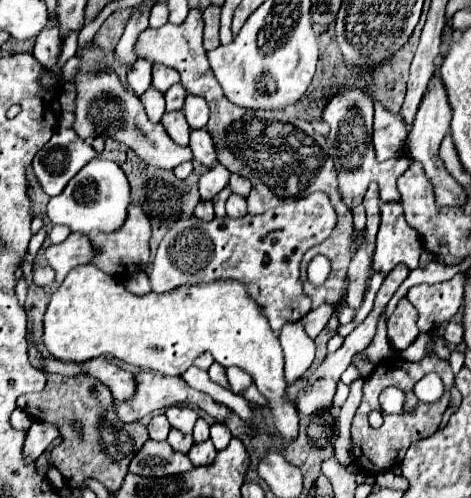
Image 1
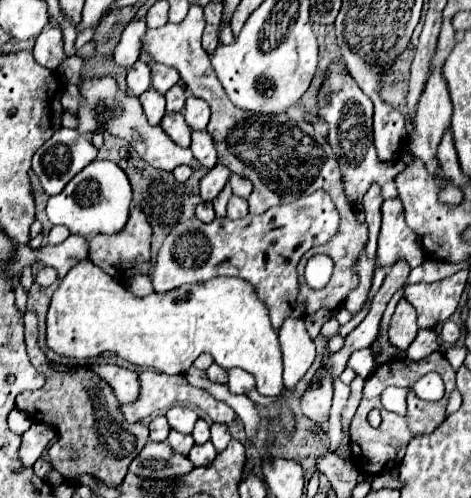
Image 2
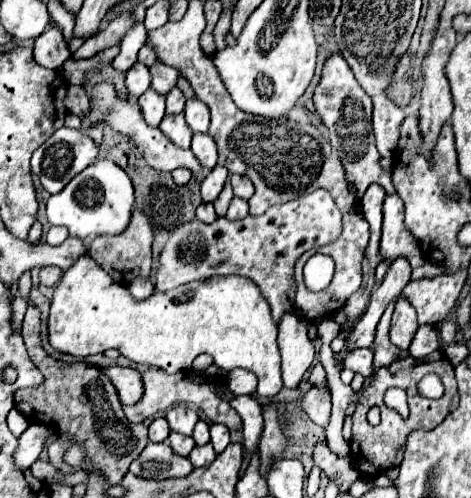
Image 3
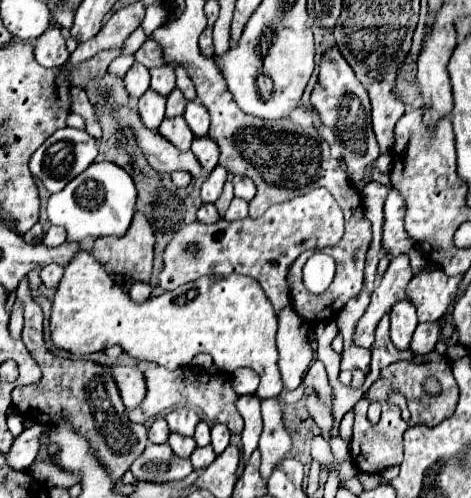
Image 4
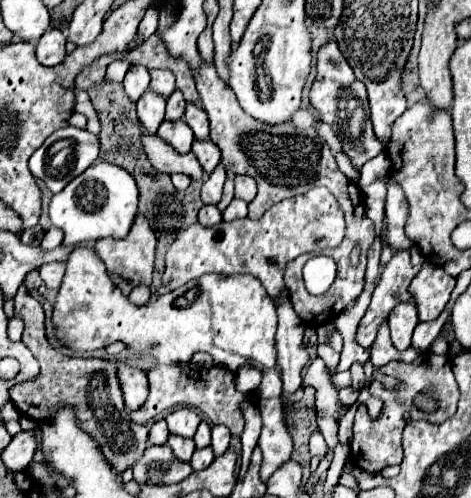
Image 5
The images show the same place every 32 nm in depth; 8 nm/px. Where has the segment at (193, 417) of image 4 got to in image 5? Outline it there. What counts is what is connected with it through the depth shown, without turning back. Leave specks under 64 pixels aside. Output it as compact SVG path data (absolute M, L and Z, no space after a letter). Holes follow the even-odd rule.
M176 408L174 412L170 412L166 416L166 422L168 422L168 430L172 434L192 438L198 424L202 422L202 418L192 408Z

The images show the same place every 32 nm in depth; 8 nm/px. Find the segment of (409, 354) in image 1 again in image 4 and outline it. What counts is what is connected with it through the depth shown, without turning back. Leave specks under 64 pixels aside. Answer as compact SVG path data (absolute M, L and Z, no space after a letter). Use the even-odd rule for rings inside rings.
M445 317L436 322L418 324L410 344L410 350L414 352L414 356L424 356L434 350L436 342L440 340L441 325Z

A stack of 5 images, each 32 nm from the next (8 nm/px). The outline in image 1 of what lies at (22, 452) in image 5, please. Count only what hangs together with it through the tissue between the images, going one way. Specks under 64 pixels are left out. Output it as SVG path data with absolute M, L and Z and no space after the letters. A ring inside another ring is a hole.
M34 422L26 436L24 454L32 460L36 460L56 438L62 438L62 432L56 424L50 422Z

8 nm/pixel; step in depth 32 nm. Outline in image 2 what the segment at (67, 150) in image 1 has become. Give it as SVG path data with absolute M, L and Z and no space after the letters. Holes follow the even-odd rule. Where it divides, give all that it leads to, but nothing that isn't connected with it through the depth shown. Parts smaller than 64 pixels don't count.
M58 128L52 138L34 154L32 158L32 170L40 178L40 184L46 194L56 196L62 192L62 188L92 160L96 160L98 150L92 146L92 142L86 136L78 136L76 130L70 128Z

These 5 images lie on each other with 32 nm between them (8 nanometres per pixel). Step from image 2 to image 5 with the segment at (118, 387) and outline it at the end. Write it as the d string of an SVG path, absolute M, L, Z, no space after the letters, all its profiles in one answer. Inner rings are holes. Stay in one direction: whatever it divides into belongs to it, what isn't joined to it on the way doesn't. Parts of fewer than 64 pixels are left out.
M122 364L118 368L118 380L120 380L120 388L122 388L122 396L124 396L124 404L128 410L136 410L140 408L140 404L144 404L144 400L148 398L148 378L142 370Z

